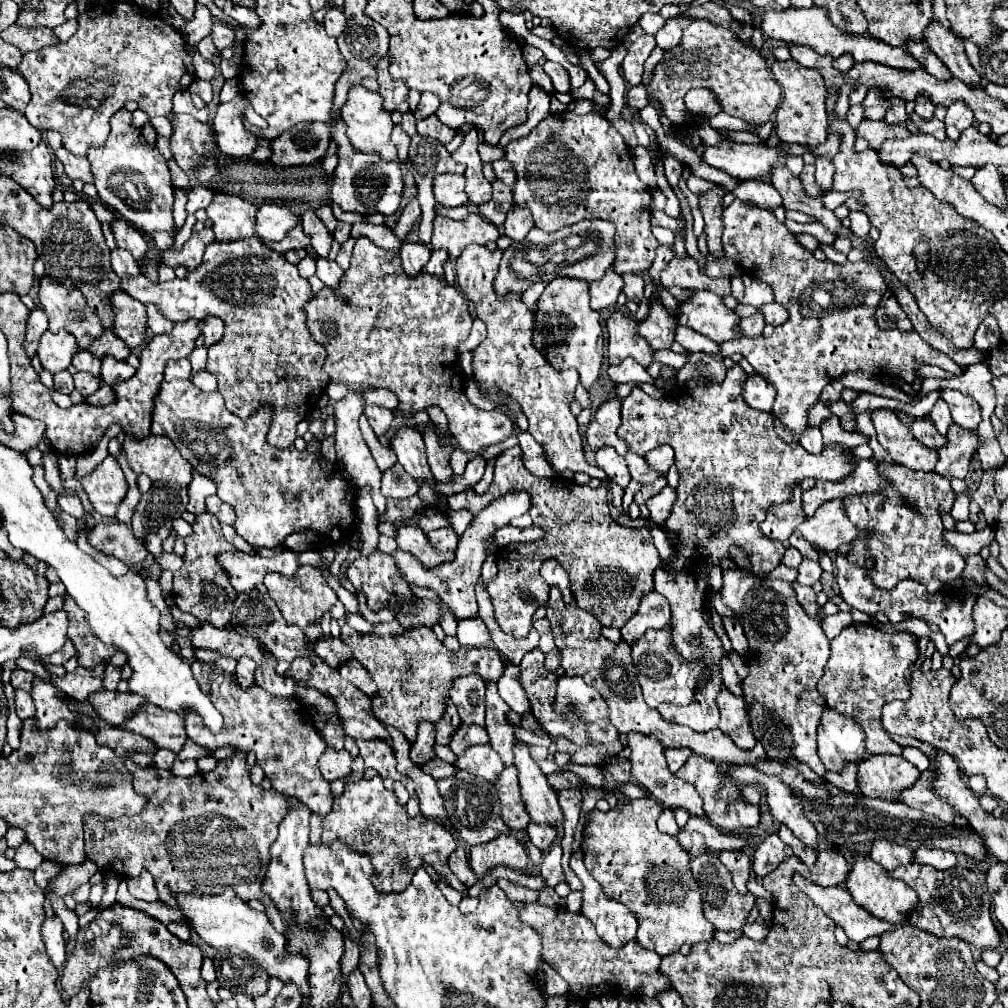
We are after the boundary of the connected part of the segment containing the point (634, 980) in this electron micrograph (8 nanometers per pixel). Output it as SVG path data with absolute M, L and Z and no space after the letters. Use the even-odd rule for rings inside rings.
M527 903L525 909L519 911L519 919L541 935L541 957L567 981L573 999L587 1001L601 995L633 999L657 997L663 991L671 991L671 981L659 971L661 957L655 951L643 949L637 941L627 943L623 949L611 949L599 939L591 921L581 913L571 913L563 905L541 907Z

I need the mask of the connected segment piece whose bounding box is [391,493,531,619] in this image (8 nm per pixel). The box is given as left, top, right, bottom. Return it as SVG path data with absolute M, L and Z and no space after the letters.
M507 493L505 497L501 497L499 501L493 501L487 509L483 509L473 521L471 525L467 527L467 531L461 535L459 539L459 545L457 545L457 553L455 553L455 559L453 561L447 561L443 565L437 565L435 569L431 571L425 571L419 561L415 561L415 557L411 557L409 553L403 553L403 551L395 551L391 553L391 557L395 559L397 567L399 567L399 573L403 575L403 579L407 583L415 583L419 587L431 587L435 589L441 599L449 605L449 609L455 613L457 619L469 619L477 613L477 601L475 601L475 591L473 591L473 585L481 573L481 565L485 561L487 555L491 553L497 553L495 545L493 545L493 533L499 529L499 527L505 527L509 525L509 521L513 519L513 515L523 515L527 513L531 507L529 503L529 497L527 493Z

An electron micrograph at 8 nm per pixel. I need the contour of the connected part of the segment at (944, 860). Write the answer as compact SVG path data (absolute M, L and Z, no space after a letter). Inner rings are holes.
M915 849L913 861L931 865L935 869L949 869L955 865L955 855L951 851L941 851L941 849Z

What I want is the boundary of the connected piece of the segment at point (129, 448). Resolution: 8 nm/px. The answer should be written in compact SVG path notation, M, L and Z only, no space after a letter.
M147 435L139 441L125 437L123 451L129 467L135 473L149 475L151 481L177 481L181 487L189 487L193 479L193 465L181 457L167 437Z

